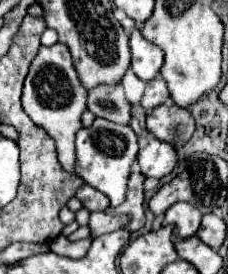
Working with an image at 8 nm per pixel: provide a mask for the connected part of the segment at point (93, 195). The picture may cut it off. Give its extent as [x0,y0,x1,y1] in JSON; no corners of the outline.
[75,185,109,211]

